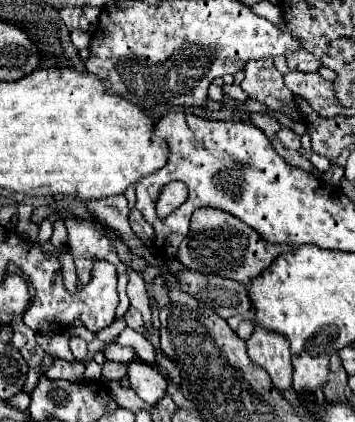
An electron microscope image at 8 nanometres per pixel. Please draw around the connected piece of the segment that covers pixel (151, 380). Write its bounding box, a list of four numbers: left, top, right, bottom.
[128,360,168,406]

